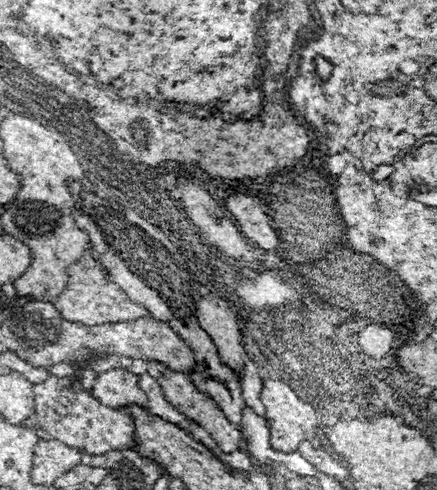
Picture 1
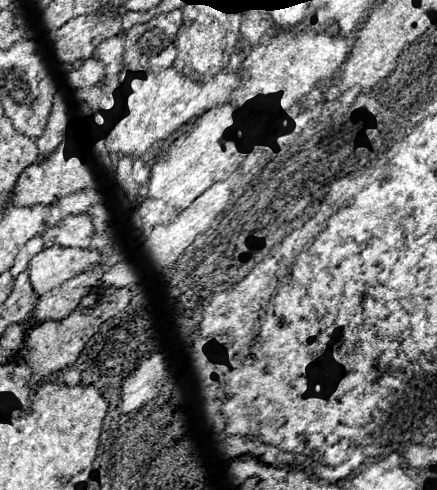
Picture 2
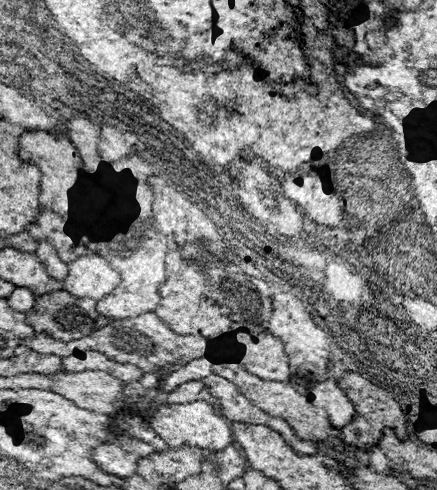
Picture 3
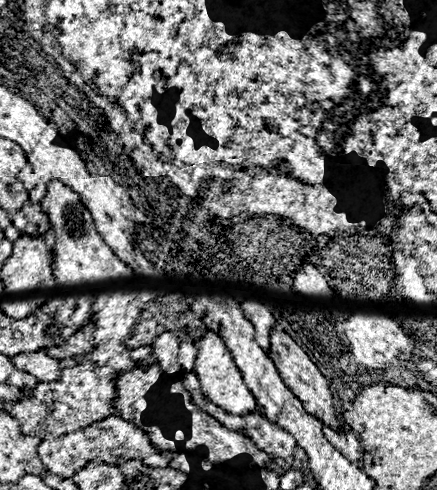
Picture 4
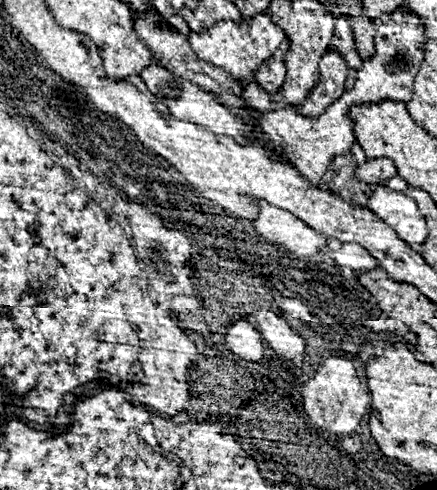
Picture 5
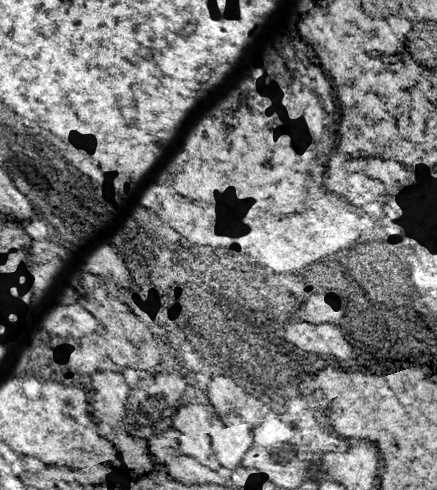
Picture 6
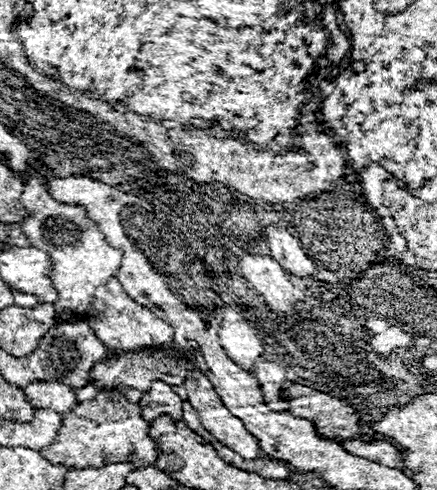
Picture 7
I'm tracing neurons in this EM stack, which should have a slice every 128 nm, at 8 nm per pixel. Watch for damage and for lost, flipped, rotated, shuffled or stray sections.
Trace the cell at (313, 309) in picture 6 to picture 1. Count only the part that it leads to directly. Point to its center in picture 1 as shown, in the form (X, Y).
(252, 216)

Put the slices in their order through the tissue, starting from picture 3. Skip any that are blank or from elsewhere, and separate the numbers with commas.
3, 1, 7, 4, 5, 2, 6

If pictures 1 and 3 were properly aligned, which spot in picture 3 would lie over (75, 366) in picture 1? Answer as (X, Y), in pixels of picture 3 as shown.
(161, 370)

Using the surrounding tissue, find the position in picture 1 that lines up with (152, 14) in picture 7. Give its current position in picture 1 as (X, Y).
(145, 6)

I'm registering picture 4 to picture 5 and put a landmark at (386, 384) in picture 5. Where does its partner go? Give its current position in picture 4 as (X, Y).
(375, 392)

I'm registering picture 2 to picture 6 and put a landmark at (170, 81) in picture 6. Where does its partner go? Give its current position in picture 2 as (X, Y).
(411, 285)

